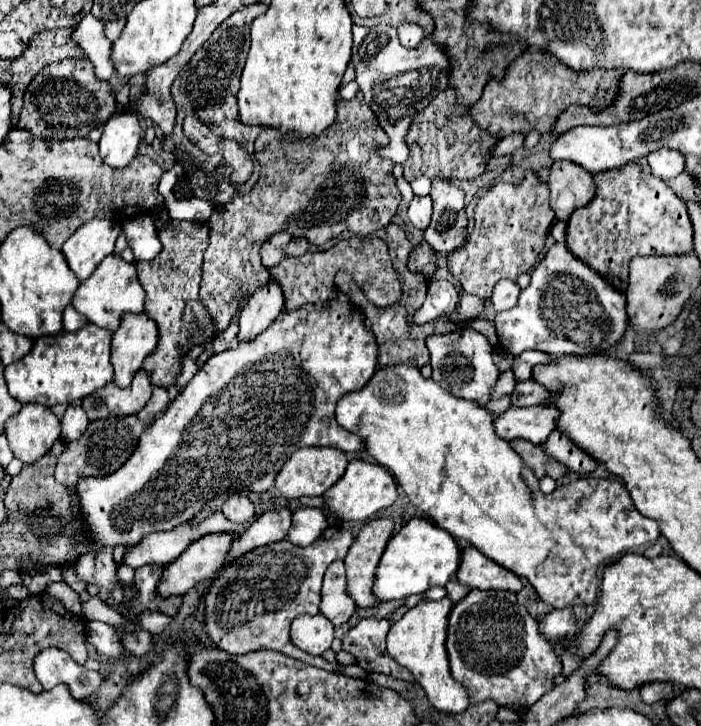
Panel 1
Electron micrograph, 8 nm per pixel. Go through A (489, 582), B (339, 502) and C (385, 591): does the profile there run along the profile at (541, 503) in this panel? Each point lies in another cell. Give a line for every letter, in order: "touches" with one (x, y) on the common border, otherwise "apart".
A: touches (495, 561)
B: touches (391, 474)
C: touches (439, 527)

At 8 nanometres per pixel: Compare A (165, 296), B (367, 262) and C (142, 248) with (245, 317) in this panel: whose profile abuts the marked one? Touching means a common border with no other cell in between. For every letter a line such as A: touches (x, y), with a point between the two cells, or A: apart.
A: apart
B: touches (281, 290)
C: apart

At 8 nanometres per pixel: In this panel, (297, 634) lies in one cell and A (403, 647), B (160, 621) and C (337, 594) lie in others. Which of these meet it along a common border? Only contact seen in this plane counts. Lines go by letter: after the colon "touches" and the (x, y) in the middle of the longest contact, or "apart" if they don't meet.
A: apart
B: apart
C: touches (327, 619)

